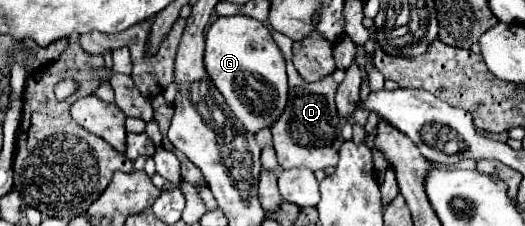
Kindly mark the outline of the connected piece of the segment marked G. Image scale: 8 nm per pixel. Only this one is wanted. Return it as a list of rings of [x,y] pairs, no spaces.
[[[229,16],[229,18],[217,18],[207,32],[207,48],[205,48],[205,68],[219,88],[219,92],[229,102],[229,108],[233,110],[235,118],[245,126],[245,130],[259,132],[261,128],[271,126],[281,110],[287,104],[287,74],[285,74],[285,62],[281,56],[281,50],[277,48],[269,28],[249,16]]]

